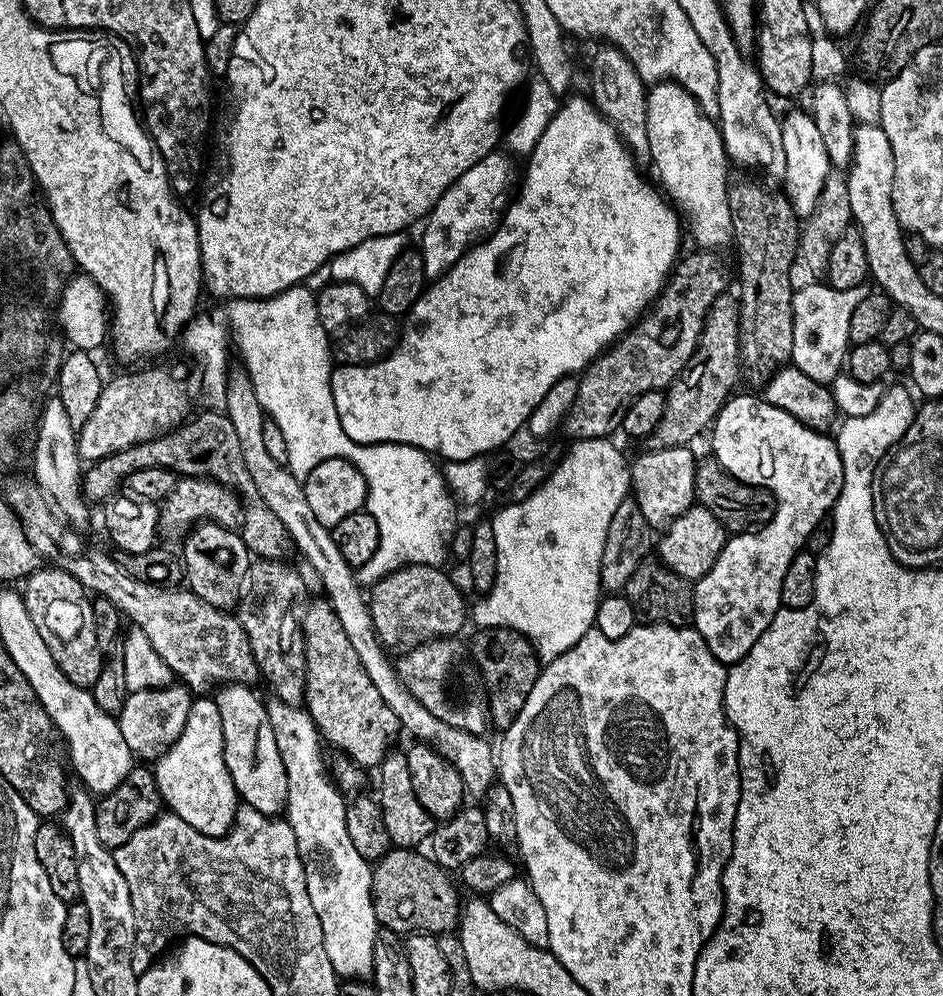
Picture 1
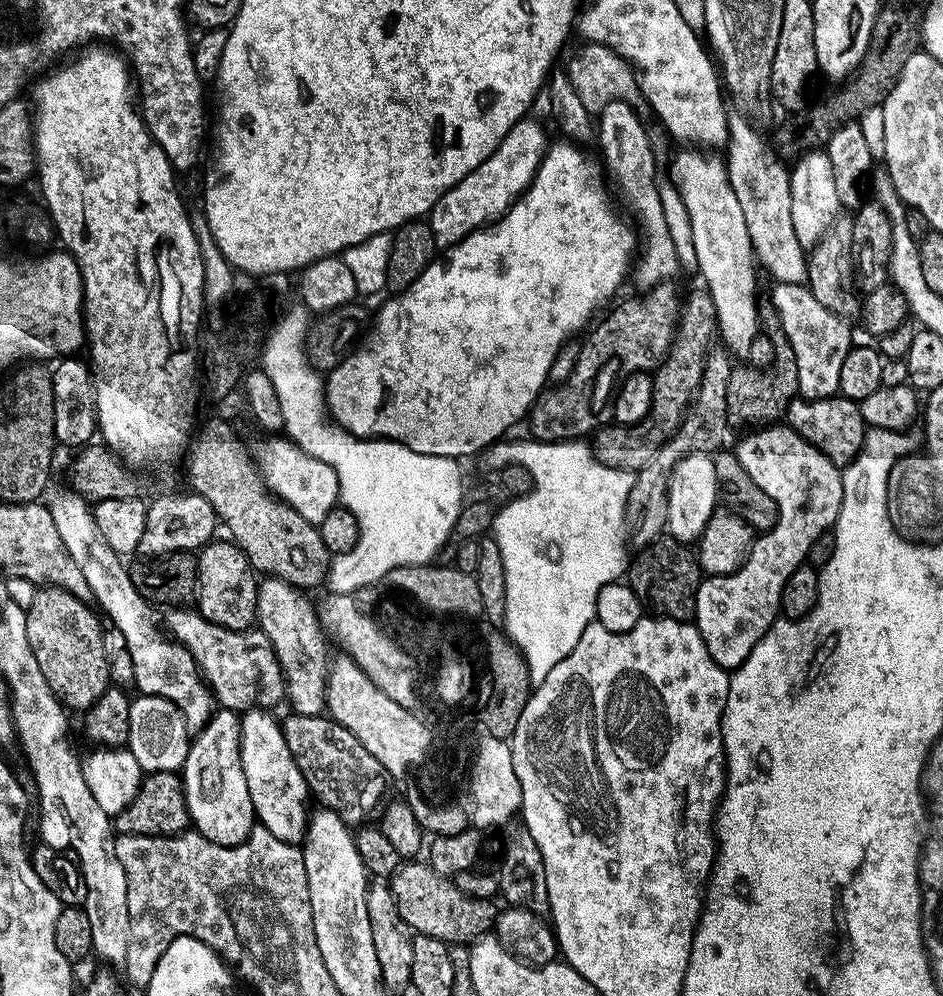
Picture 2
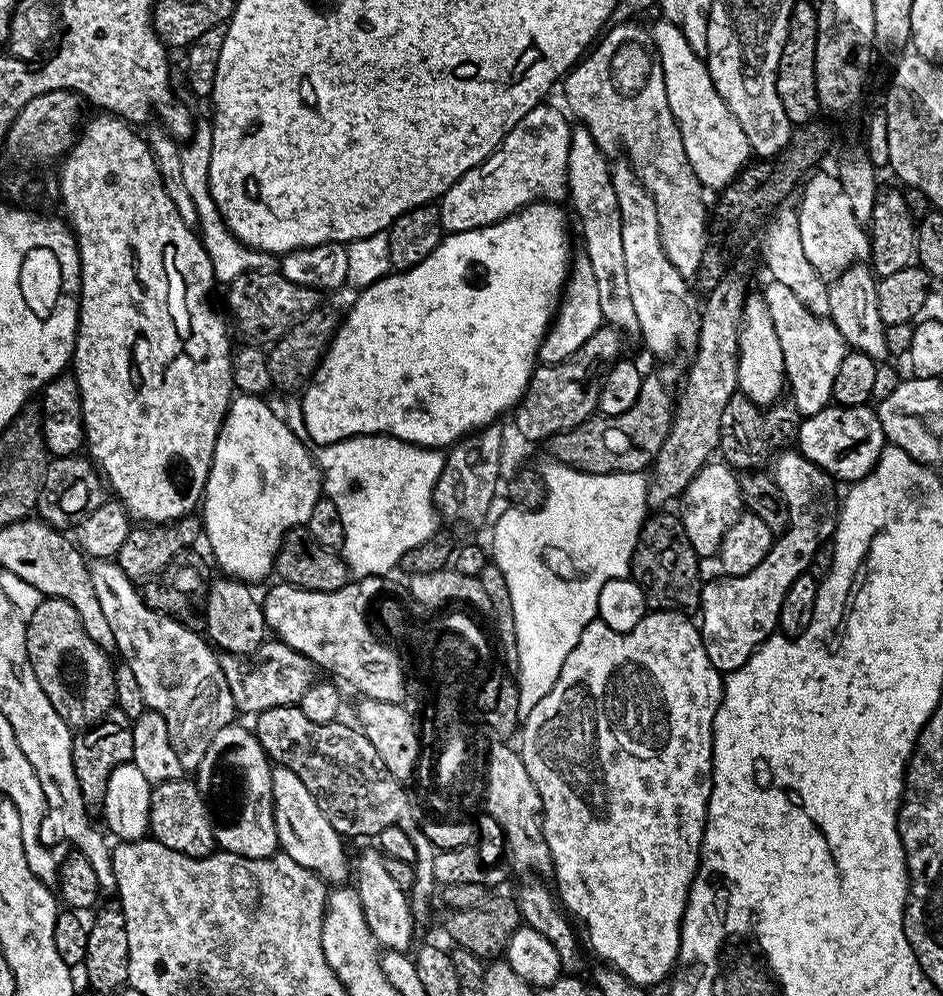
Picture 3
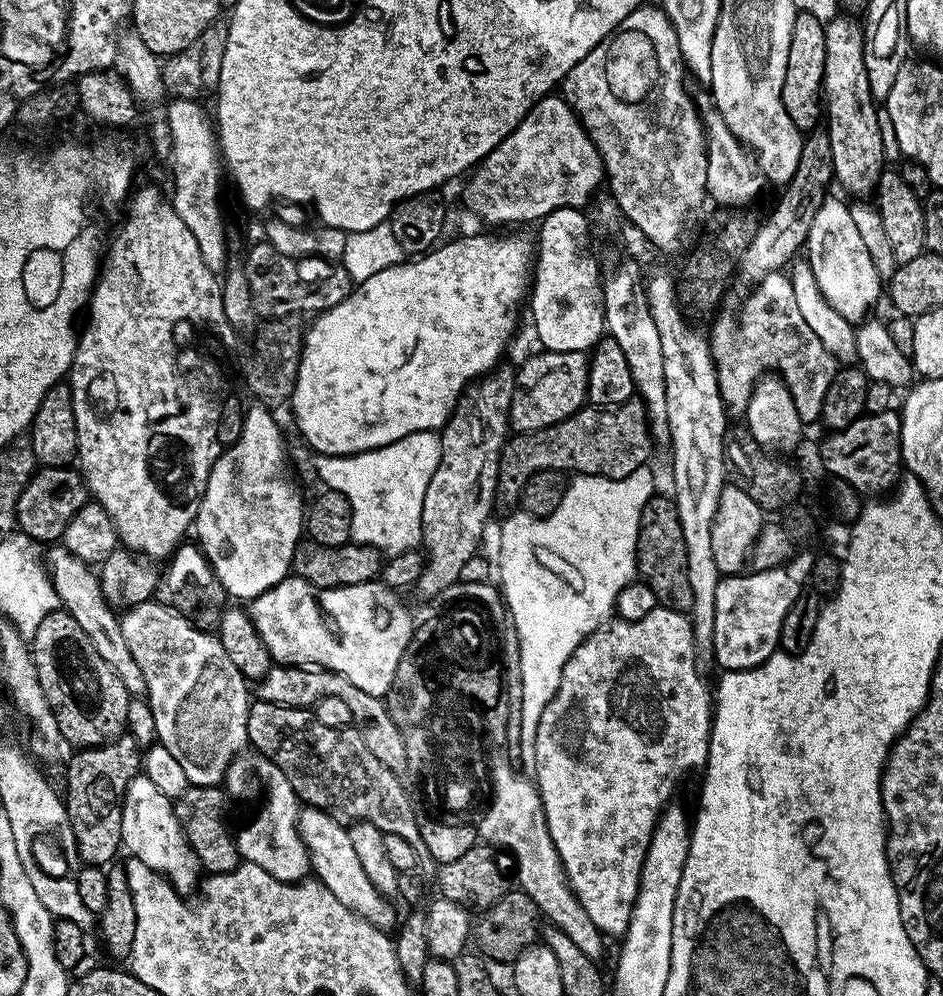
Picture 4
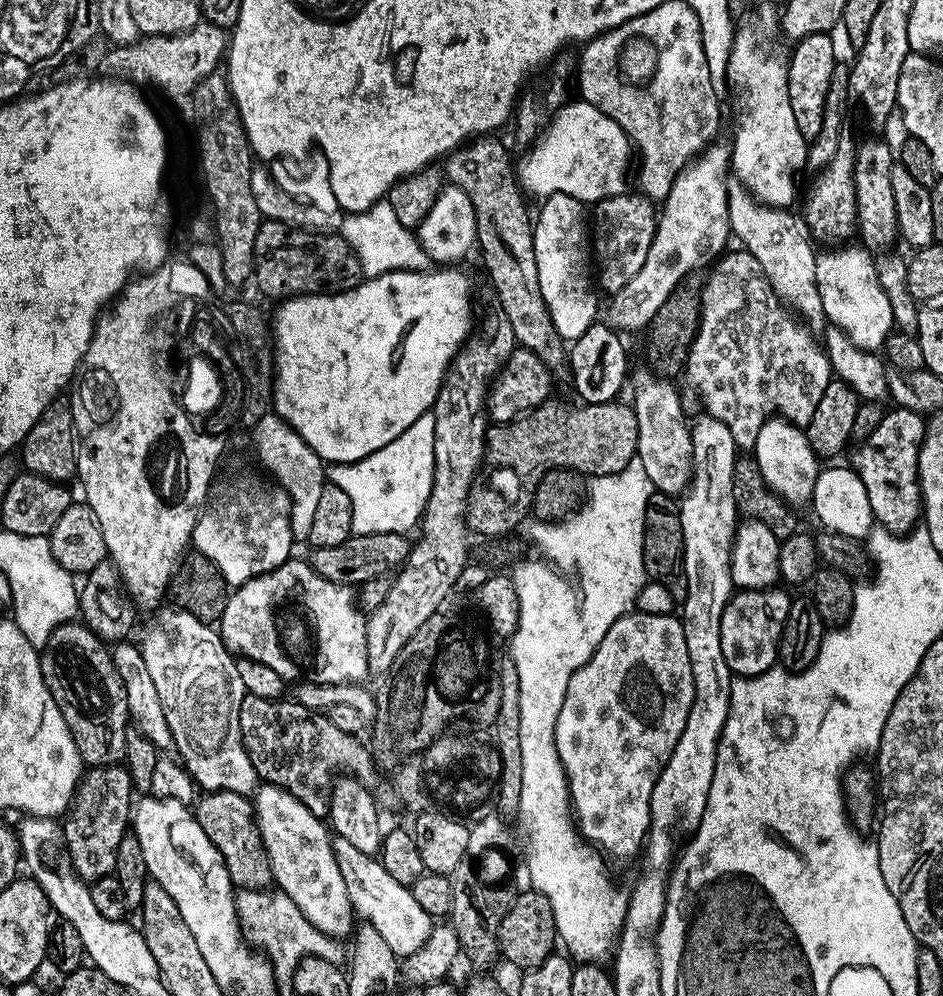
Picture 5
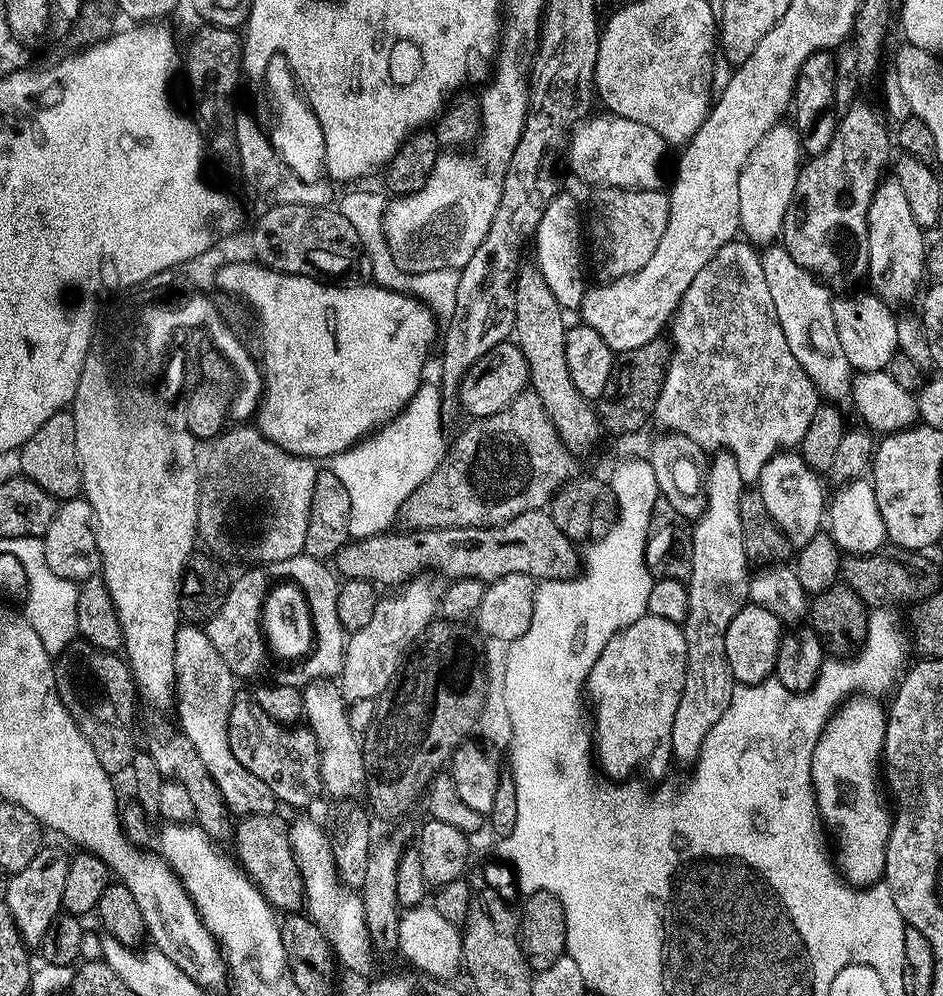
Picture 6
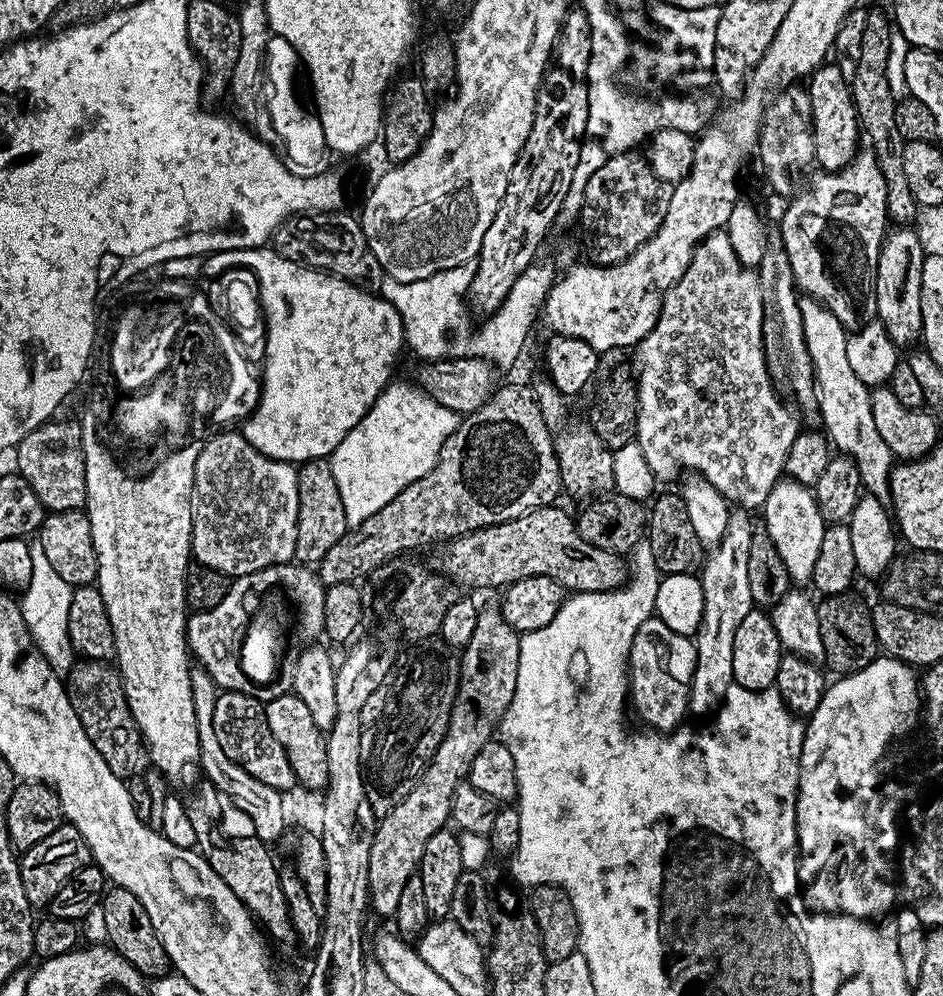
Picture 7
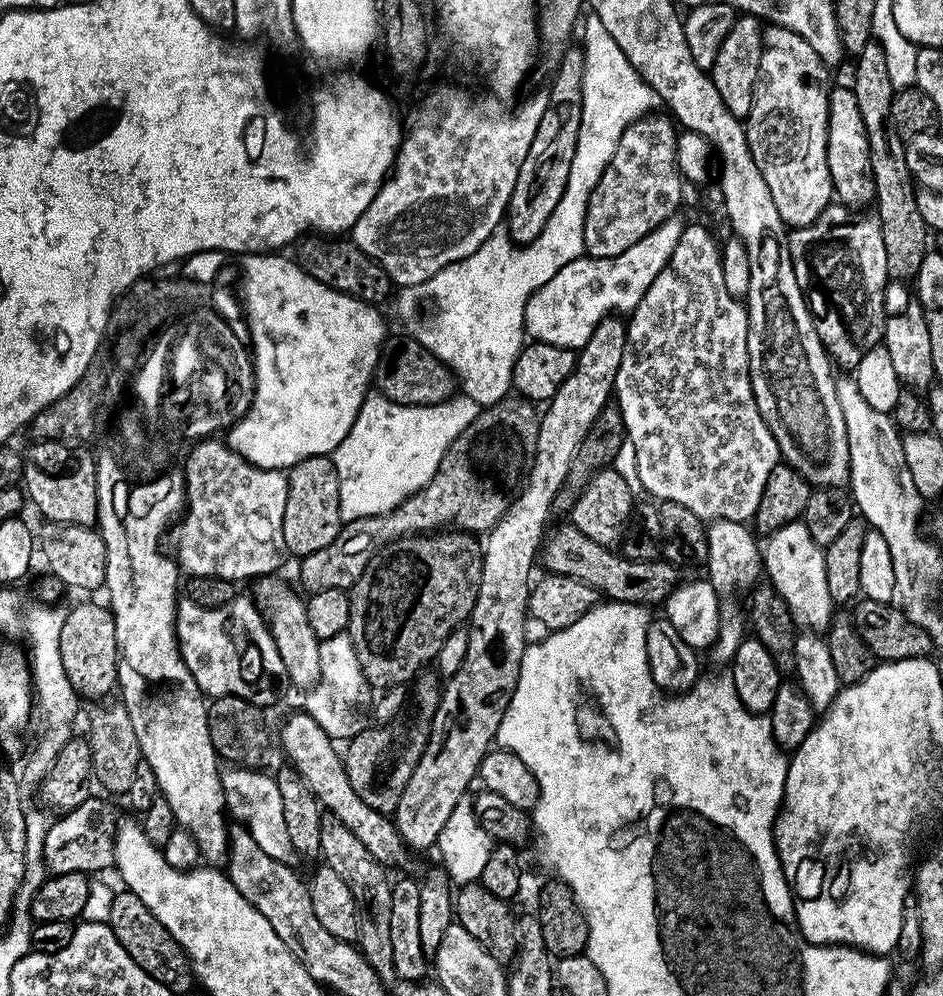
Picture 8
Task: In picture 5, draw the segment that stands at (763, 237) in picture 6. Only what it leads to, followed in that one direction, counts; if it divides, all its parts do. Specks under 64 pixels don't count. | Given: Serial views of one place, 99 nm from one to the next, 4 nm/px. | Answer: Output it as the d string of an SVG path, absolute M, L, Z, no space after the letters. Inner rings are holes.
M760 4L744 20L735 25L733 46L730 50L728 66L728 83L740 87L740 117L736 124L740 129L736 138L730 142L732 159L731 171L741 185L747 188L762 204L770 208L788 208L796 200L796 172L804 172L808 163L809 141L802 138L798 122L794 119L794 109L790 107L788 93L788 60L780 53L776 39L782 36L782 20L768 4Z

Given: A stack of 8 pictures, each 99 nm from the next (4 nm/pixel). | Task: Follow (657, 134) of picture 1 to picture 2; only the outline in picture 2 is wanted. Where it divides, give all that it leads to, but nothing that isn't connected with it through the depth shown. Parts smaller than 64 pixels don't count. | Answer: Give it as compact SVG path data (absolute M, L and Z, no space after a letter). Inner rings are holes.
M708 150L684 151L688 152L680 152L672 160L670 180L680 192L686 214L690 214L690 232L694 234L694 252L698 254L695 271L708 283L706 290L714 302L723 347L737 357L748 356L762 329L756 300L758 261L746 230L746 217L742 215L734 186L730 186L727 163Z

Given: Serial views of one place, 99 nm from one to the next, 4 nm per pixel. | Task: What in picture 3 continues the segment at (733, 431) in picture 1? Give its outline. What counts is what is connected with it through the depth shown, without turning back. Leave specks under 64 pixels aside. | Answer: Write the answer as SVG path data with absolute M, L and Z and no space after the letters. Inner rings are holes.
M799 450L781 451L771 465L770 475L789 510L788 528L773 539L772 549L750 574L724 576L709 584L707 581L700 590L700 637L710 662L722 674L741 668L756 653L756 647L777 631L786 590L790 590L794 578L811 569L814 550L831 541L836 531L838 496L836 500L837 485L833 477L807 460Z

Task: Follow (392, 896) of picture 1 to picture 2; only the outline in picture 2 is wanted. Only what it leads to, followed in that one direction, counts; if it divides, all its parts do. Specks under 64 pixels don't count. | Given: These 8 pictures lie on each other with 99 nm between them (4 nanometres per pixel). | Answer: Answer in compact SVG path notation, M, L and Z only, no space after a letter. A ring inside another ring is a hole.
M404 862L400 869L390 877L390 887L394 894L394 902L398 914L402 914L402 922L412 928L413 933L438 938L442 943L451 945L471 945L472 941L480 939L482 936L489 935L496 927L496 917L498 908L492 905L491 899L482 896L471 896L462 894L458 890L455 879L438 874L427 862Z

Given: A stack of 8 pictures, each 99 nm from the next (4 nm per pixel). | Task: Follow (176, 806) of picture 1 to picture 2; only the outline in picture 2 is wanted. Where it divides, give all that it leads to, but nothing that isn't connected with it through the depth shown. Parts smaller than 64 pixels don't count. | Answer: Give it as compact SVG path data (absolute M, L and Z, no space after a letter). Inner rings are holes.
M223 707L213 711L204 729L195 733L194 739L188 745L188 757L182 769L182 787L191 827L210 842L218 846L234 846L241 844L252 833L257 818L254 806L250 802L246 774L242 774L240 716L235 711Z

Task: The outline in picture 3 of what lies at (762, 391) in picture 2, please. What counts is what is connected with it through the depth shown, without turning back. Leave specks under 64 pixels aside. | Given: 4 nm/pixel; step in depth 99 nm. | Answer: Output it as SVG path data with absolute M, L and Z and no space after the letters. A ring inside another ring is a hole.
M732 396L730 402L726 402L726 410L722 410L719 455L724 455L721 456L723 463L736 470L763 469L777 453L795 441L801 419L795 404L791 402L761 406L750 402L750 398L745 396Z

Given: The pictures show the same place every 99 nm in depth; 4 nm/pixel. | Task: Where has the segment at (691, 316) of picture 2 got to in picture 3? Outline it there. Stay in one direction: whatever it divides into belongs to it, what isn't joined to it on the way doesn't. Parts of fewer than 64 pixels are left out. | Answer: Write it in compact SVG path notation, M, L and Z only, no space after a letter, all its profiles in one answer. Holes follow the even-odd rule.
M644 376L638 398L626 414L602 416L594 414L586 422L547 441L546 448L561 464L569 464L579 472L614 474L615 472L644 472L655 461L662 442L668 437L674 419L672 396L660 376Z

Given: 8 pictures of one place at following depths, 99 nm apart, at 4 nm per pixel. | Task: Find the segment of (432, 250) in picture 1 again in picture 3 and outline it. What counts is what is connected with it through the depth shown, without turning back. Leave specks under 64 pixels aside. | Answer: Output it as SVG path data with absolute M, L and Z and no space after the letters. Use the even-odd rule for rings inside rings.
M548 102L537 104L518 126L504 135L504 141L494 152L477 168L462 174L462 178L444 192L438 207L445 233L485 228L529 204L560 202L568 196L568 159L573 127L568 124L569 117L561 112L551 108Z

